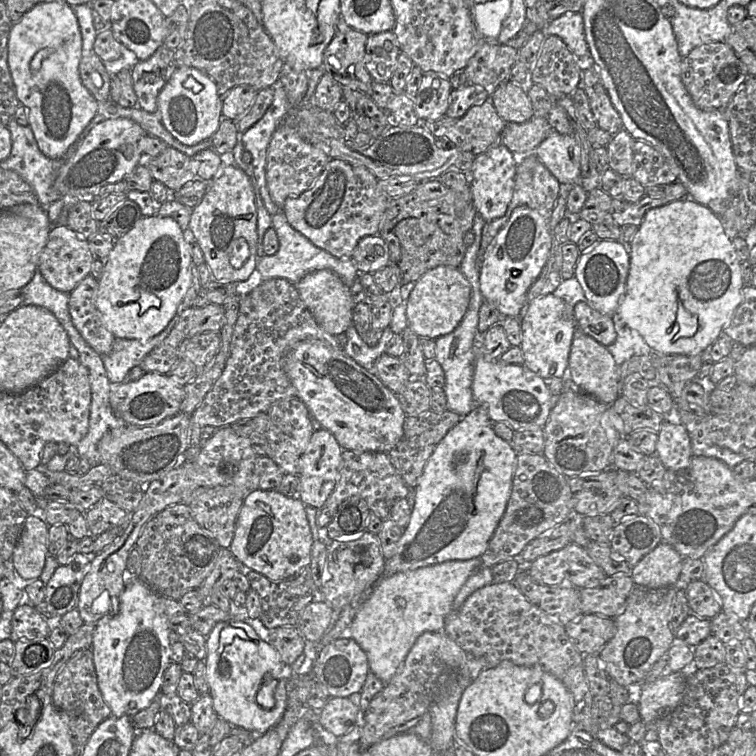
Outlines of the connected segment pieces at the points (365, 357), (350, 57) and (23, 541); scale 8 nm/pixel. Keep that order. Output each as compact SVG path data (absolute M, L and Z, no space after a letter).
M353 324L347 328L345 334L347 336L347 343L344 346L345 353L365 369L374 371L376 360L386 353L387 343L394 333L390 326L386 327L383 330L380 340L374 347L366 344L359 336Z
M340 16L335 26L335 34L323 53L322 65L325 72L342 86L357 88L371 97L373 79L364 65L367 37L363 32L350 27Z
M39 514L28 515L12 555L14 570L25 580L39 579L45 566L46 558L52 556L48 551L48 528L49 525Z

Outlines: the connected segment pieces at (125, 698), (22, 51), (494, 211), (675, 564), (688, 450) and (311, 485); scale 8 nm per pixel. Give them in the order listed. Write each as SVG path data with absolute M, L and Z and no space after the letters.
M143 580L127 582L115 615L101 618L95 625L91 650L98 688L113 717L134 716L147 708L160 694L163 675L171 661L171 630L166 614L162 611L159 594Z
M42 1L27 11L18 22L12 24L8 39L8 67L10 69L11 77L16 89L16 95L20 104L24 105L27 109L29 126L33 131L39 149L45 156L51 159L62 157L69 147L77 140L78 136L87 126L87 124L99 111L99 103L81 81L79 64L82 57L82 35L79 23L73 7L64 1Z
M501 143L476 155L469 172L470 190L476 211L485 222L504 216L513 195L516 167L513 153Z
M659 543L633 568L632 580L647 588L672 587L682 569L682 556L668 543Z
M663 421L658 432L655 455L666 470L686 469L693 457L691 437L683 424Z
M325 428L314 429L310 442L300 458L298 498L320 509L337 483L343 449L335 436Z

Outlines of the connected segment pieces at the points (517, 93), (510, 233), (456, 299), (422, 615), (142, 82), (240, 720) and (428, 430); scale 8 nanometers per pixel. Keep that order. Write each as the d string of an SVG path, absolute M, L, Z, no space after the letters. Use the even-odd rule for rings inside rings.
M507 80L500 84L492 94L491 100L497 113L506 123L524 123L536 115L526 86L512 81Z
M527 206L516 207L480 260L479 283L483 301L493 304L502 316L520 318L527 306L527 292L549 255L548 219Z
M437 266L425 272L415 283L407 300L407 324L421 338L437 339L455 330L470 301L470 285L459 268Z
M481 558L451 560L382 577L357 612L347 634L366 653L370 671L384 684L389 683L420 635L443 632L455 597L468 578L482 566Z
M160 46L148 59L139 60L131 69L138 107L158 114L157 98L177 68L175 50Z
M233 619L218 622L206 637L207 655L205 658L206 677L209 694L218 717L233 727L265 734L283 717L288 705L286 681L283 678L284 664L275 648L263 641L254 628L246 622ZM270 674L270 681L264 682L265 675Z
M429 409L417 416L406 416L403 424L403 436L388 452L388 455L407 487L415 488L436 446L461 418L459 414L447 409L442 413L435 413Z

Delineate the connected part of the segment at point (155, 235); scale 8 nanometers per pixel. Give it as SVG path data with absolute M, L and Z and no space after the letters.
M144 216L114 242L98 281L96 308L105 328L117 339L147 341L175 316L191 282L191 245L171 217Z

